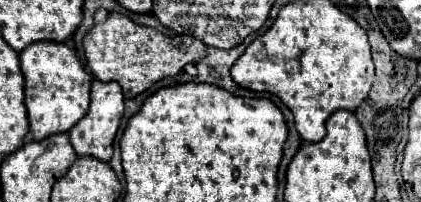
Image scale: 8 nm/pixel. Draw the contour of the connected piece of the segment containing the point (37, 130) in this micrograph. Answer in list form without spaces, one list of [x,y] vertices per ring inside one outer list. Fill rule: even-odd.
[[[35,42],[19,54],[21,72],[25,76],[25,104],[29,114],[29,128],[35,140],[43,140],[51,134],[69,132],[75,122],[87,116],[89,90],[93,76],[77,60],[75,52],[57,42]]]

